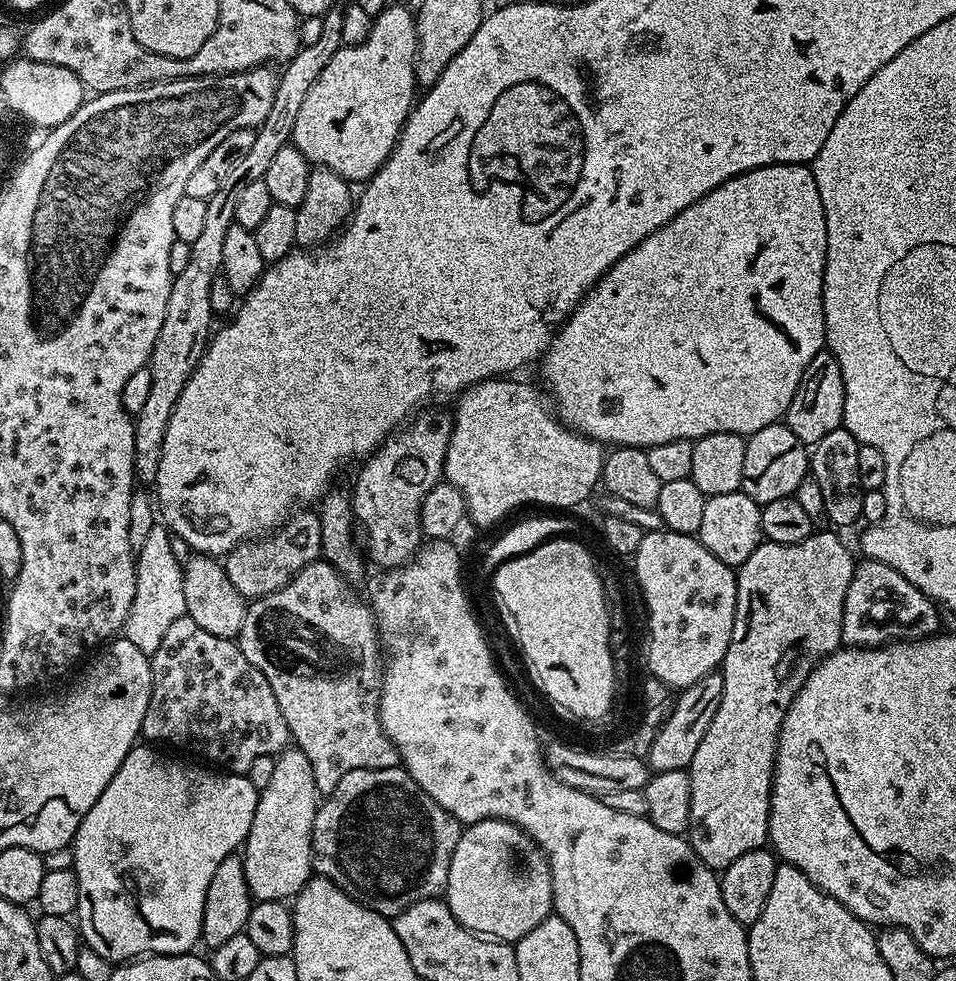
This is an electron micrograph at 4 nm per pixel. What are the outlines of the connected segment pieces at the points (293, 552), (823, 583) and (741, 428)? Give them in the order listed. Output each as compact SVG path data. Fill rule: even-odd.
M300 510L284 521L279 529L255 542L245 542L223 557L222 565L227 578L248 602L260 600L286 586L310 562L321 559L322 526L319 515L312 510Z
M820 532L808 536L802 542L797 544L774 544L771 542L762 542L754 550L754 554L750 554L750 558L746 558L746 562L741 564L736 572L736 613L734 614L734 630L730 634L730 646L724 655L724 662L722 665L722 673L724 672L724 685L719 685L718 691L722 693L722 702L718 702L718 710L714 714L714 722L710 722L710 730L706 730L706 738L702 738L702 742L698 742L698 750L694 750L694 758L692 763L688 765L686 771L690 778L690 818L688 819L688 830L686 839L692 845L692 849L696 851L696 856L708 868L713 870L723 870L730 866L730 862L734 862L734 858L742 858L742 854L746 854L751 848L763 848L769 843L768 839L768 819L770 818L770 798L772 797L772 775L776 769L776 747L778 746L778 738L780 737L780 727L784 721L786 710L794 702L794 698L800 692L800 687L806 682L806 678L812 673L813 668L820 663L824 657L829 656L831 652L835 652L837 648L841 647L842 641L840 635L842 634L842 610L844 609L844 599L846 598L846 590L852 581L852 575L856 569L857 561L852 560L852 552L835 536L832 532Z
M771 164L770 166L755 168L746 174L738 174L734 178L722 182L722 186L710 190L710 194L698 198L698 202L686 206L686 210L682 210L682 214L678 214L670 222L666 222L658 230L654 230L654 234L647 236L638 246L631 248L631 250L588 291L587 296L581 300L578 307L568 316L568 319L565 320L563 324L559 325L556 335L553 336L551 344L548 345L547 352L544 353L538 364L541 374L544 375L545 382L548 383L549 389L547 388L547 391L550 393L550 396L550 391L552 391L553 397L551 396L551 399L554 401L555 411L569 428L579 432L581 436L588 436L592 440L599 440L601 445L619 446L622 448L643 448L645 450L658 446L662 442L674 442L675 440L690 440L695 442L702 439L706 434L718 434L719 432L733 432L734 434L747 438L754 435L758 430L762 430L766 426L777 423L777 421L787 413L790 402L802 382L802 374L806 370L806 366L810 366L810 358L814 358L814 354L825 351L826 348L824 342L825 266L826 214L822 206L822 198L818 194L818 182L814 182L814 174L809 165Z

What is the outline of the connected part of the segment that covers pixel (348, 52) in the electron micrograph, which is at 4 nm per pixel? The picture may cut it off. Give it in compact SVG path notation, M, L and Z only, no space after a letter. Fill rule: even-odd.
M391 5L373 19L370 34L362 44L344 44L326 62L326 70L318 74L318 82L310 86L302 110L298 110L291 143L308 159L309 165L334 170L334 174L349 182L367 182L391 156L417 96L416 18L413 9Z

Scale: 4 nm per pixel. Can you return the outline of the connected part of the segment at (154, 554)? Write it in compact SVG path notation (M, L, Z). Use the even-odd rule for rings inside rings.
M165 525L152 527L145 545L135 553L136 589L134 602L130 606L130 614L122 629L123 639L134 642L138 650L151 654L158 650L166 630L178 618L186 614L186 601L183 593L184 569L182 560L176 557L172 548L173 539Z

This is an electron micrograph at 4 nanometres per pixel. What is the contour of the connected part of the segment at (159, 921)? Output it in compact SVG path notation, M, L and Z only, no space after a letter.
M140 742L126 754L122 766L118 766L114 778L110 778L106 790L102 790L98 802L94 802L86 818L82 818L76 837L70 845L73 852L71 869L78 878L78 906L74 913L78 921L78 931L87 947L111 962L131 962L145 954L183 956L191 953L195 949L192 948L195 944L201 943L202 910L206 906L206 890L210 886L210 878L214 878L214 870L218 870L220 863L233 855L248 837L250 822L254 822L254 810L260 797L259 791L248 781L247 775L227 770L213 770L211 767L195 768L194 765L183 764L180 760L163 760L155 750L157 751L155 747Z

